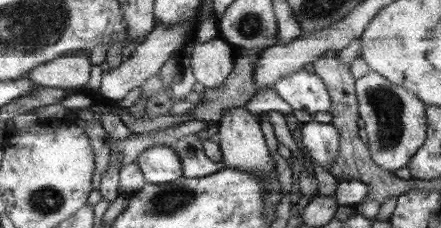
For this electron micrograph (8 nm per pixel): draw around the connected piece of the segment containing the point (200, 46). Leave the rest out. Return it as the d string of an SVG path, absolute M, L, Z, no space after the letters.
M224 38L197 42L191 50L190 68L195 79L205 88L215 89L224 84L232 72L236 48Z

